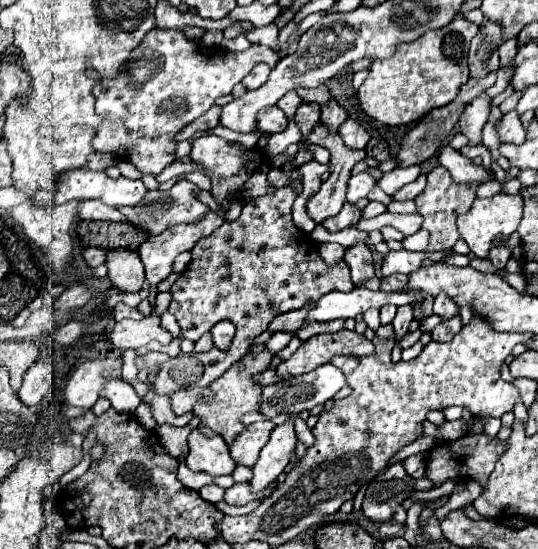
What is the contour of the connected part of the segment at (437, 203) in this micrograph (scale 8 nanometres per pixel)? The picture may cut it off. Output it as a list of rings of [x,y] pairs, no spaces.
[[[435,167],[433,171],[427,173],[427,187],[415,197],[415,205],[417,205],[417,211],[423,215],[423,229],[427,229],[431,233],[431,239],[429,239],[429,247],[427,251],[449,251],[457,239],[459,239],[459,233],[457,233],[457,225],[455,225],[455,219],[461,215],[461,213],[467,213],[471,203],[475,201],[475,189],[477,189],[477,183],[465,183],[465,185],[459,185],[451,179],[449,171],[445,171],[445,167]]]

